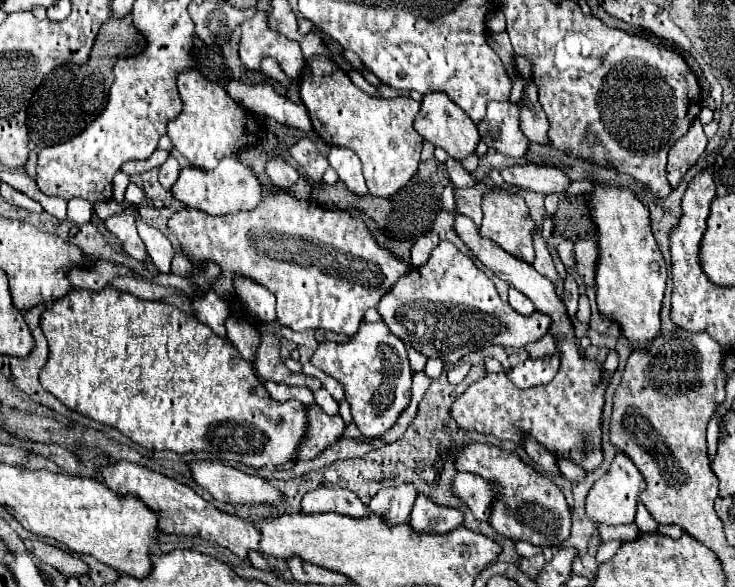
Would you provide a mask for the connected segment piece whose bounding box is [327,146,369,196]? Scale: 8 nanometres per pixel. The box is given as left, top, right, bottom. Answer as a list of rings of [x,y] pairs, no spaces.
[[[331,146],[327,160],[329,160],[329,166],[337,172],[339,180],[353,194],[357,194],[357,196],[369,194],[365,180],[363,180],[363,172],[361,172],[361,160],[353,150],[343,148],[343,146]]]

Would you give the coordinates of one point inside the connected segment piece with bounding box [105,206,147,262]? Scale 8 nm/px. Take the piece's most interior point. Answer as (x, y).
(123, 226)

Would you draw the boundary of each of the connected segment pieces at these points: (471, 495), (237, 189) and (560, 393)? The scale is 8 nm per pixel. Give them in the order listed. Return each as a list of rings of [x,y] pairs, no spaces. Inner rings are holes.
[[[457,472],[451,482],[451,492],[453,496],[461,498],[465,506],[469,506],[469,510],[477,520],[487,520],[495,498],[493,484],[487,484],[481,476],[469,472]]]
[[[235,158],[221,160],[215,170],[201,170],[195,166],[187,166],[181,170],[177,182],[171,188],[171,194],[177,202],[185,204],[187,208],[207,212],[211,216],[231,214],[231,212],[239,212],[239,210],[251,210],[261,202],[261,192],[263,192],[261,182],[253,174],[253,170]]]
[[[455,214],[453,224],[457,236],[465,242],[465,246],[473,252],[473,256],[495,272],[497,278],[513,284],[519,292],[523,292],[539,312],[547,312],[553,320],[555,344],[561,356],[561,366],[557,376],[539,388],[519,390],[505,374],[487,374],[483,380],[473,382],[453,404],[451,414],[455,422],[465,430],[475,430],[481,434],[495,436],[499,440],[511,440],[523,444],[523,436],[529,434],[537,442],[541,442],[549,452],[557,452],[565,458],[571,458],[575,464],[583,466],[583,470],[595,470],[601,462],[601,408],[603,394],[607,384],[601,382],[601,364],[595,360],[581,358],[577,352],[577,342],[573,338],[571,318],[563,302],[555,294],[555,286],[551,280],[535,272],[535,268],[515,256],[507,254],[493,240],[487,240],[479,234],[479,226],[467,218],[465,214]]]

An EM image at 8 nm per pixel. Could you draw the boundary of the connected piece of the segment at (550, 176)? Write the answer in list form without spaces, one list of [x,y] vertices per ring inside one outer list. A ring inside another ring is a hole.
[[[525,162],[501,168],[501,176],[507,184],[517,188],[529,188],[541,194],[563,194],[569,186],[569,178],[547,164]]]

